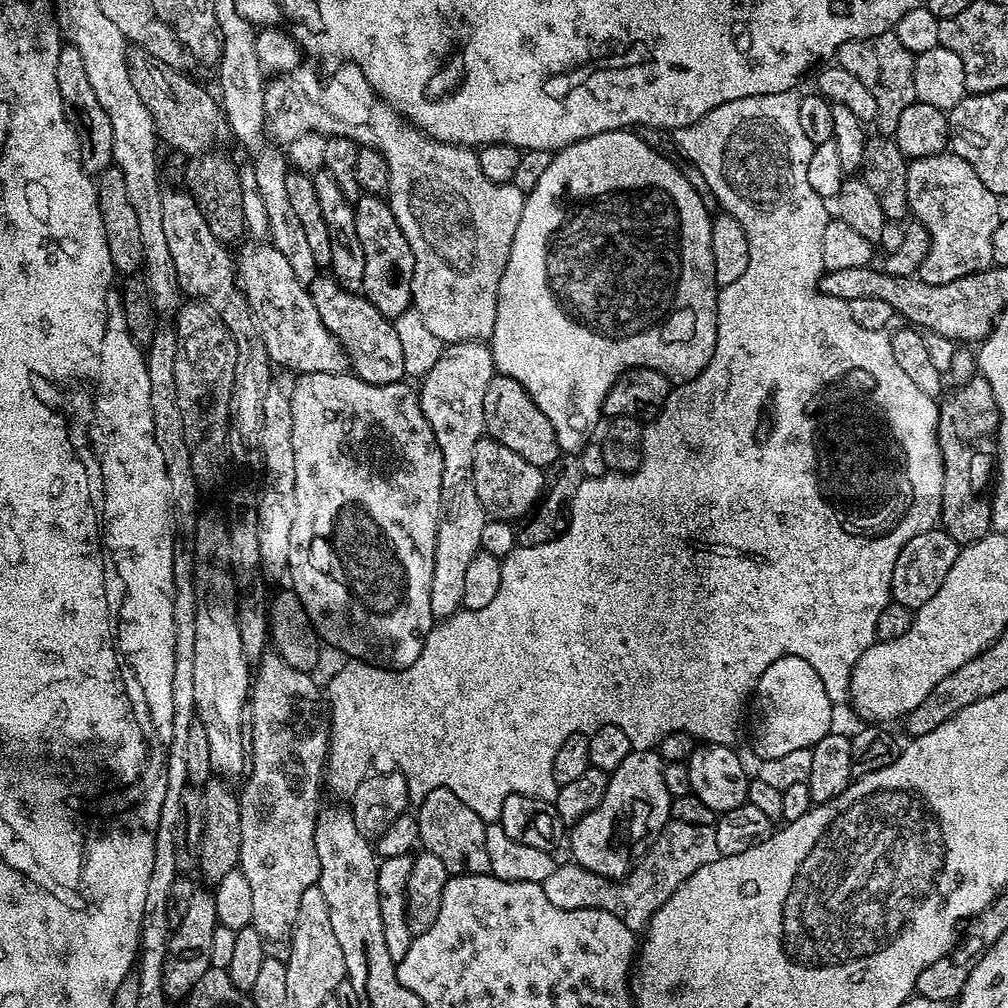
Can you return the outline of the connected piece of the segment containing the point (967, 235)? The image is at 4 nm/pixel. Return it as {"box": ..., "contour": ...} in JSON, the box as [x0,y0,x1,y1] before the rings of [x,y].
{"box":[906,150,1002,282],"contour":[[[951,150],[913,160],[906,174],[906,194],[911,215],[930,234],[930,250],[920,267],[919,279],[929,282],[957,280],[974,272],[983,272],[992,264],[992,239],[1002,219],[1001,201],[982,186],[982,178],[974,174],[974,166],[970,166],[970,162],[958,158]]]}

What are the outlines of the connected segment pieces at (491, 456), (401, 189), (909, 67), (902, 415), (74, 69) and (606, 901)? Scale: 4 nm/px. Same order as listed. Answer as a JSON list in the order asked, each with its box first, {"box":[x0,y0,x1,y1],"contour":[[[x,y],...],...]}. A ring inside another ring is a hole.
[{"box":[474,436,546,521],"contour":[[[489,436],[481,437],[474,448],[474,490],[478,490],[478,502],[482,502],[485,512],[493,520],[519,521],[536,507],[541,499],[546,485],[543,469],[531,466],[524,458],[519,457],[514,450],[502,446],[500,442]]]},{"box":[264,62,525,345],"contour":[[[344,62],[337,68],[340,69],[329,80],[320,80],[319,74],[314,69],[301,66],[294,69],[293,72],[284,72],[281,76],[267,81],[264,89],[264,131],[269,141],[280,146],[287,146],[290,142],[294,142],[294,138],[302,138],[302,134],[317,132],[327,137],[350,138],[361,148],[378,150],[378,154],[382,154],[382,158],[386,158],[386,166],[390,166],[390,186],[386,193],[388,205],[394,210],[394,218],[398,218],[398,226],[402,226],[402,234],[406,234],[406,242],[410,242],[410,250],[414,254],[412,307],[418,310],[418,314],[422,314],[422,322],[426,322],[427,328],[434,333],[434,338],[443,340],[445,345],[467,340],[491,341],[498,306],[498,286],[502,282],[502,274],[506,270],[506,262],[510,258],[510,246],[514,246],[514,230],[518,230],[518,222],[522,218],[525,195],[513,183],[490,182],[490,178],[486,178],[486,174],[482,174],[482,166],[478,166],[476,152],[471,147],[436,140],[433,136],[427,136],[415,124],[407,123],[399,112],[395,112],[386,101],[380,98],[379,94],[370,86],[370,82],[366,82],[366,74],[362,74],[362,70],[357,64]]]},{"box":[835,31,917,134],"contour":[[[895,31],[883,32],[861,40],[847,40],[836,52],[835,63],[841,68],[850,70],[854,78],[866,85],[866,90],[874,94],[878,105],[878,114],[874,121],[875,131],[880,134],[895,133],[898,118],[906,106],[917,103],[914,94],[914,62],[916,56],[902,42],[898,42]]]},{"box":[326,90,944,822],"contour":[[[793,90],[783,92],[782,94],[758,94],[750,98],[738,98],[734,102],[726,102],[722,106],[710,110],[710,114],[698,118],[698,122],[694,122],[690,126],[675,129],[674,144],[678,152],[680,148],[681,154],[688,159],[686,160],[687,163],[697,167],[702,172],[703,177],[706,178],[707,185],[714,192],[719,207],[741,224],[742,230],[745,231],[746,238],[749,240],[749,261],[746,265],[746,270],[743,271],[742,276],[736,282],[721,287],[716,297],[716,349],[710,358],[710,362],[706,362],[704,369],[695,378],[677,383],[669,391],[668,396],[664,400],[663,408],[655,413],[654,419],[656,421],[652,425],[649,423],[644,429],[644,459],[641,460],[635,472],[625,474],[609,471],[603,476],[584,479],[582,483],[576,485],[572,494],[570,501],[572,521],[569,522],[568,529],[566,529],[566,524],[563,531],[556,535],[550,542],[539,544],[538,546],[526,546],[525,548],[518,546],[509,556],[503,557],[500,565],[502,582],[498,586],[498,594],[494,594],[494,599],[490,601],[490,606],[482,606],[482,610],[470,610],[469,608],[461,607],[452,616],[445,616],[439,622],[433,623],[432,628],[428,631],[426,642],[422,646],[422,654],[418,654],[418,658],[408,668],[398,668],[395,670],[391,668],[377,668],[375,664],[366,664],[363,660],[352,660],[351,662],[344,662],[348,664],[342,665],[333,674],[328,688],[326,684],[326,700],[330,705],[330,744],[334,749],[330,756],[330,763],[326,768],[327,787],[332,787],[336,792],[344,792],[344,794],[351,793],[352,789],[358,787],[360,781],[366,775],[366,769],[364,767],[372,760],[372,743],[375,740],[392,740],[392,752],[396,755],[395,767],[403,772],[406,778],[409,797],[413,801],[419,802],[423,800],[426,794],[430,794],[430,790],[445,788],[454,794],[458,794],[458,798],[462,798],[462,802],[466,802],[466,806],[473,808],[483,820],[486,822],[496,822],[499,821],[502,814],[502,802],[510,794],[526,794],[527,796],[537,796],[543,800],[555,801],[558,785],[554,782],[554,774],[552,773],[554,754],[558,754],[558,746],[562,746],[562,742],[566,742],[566,738],[575,732],[591,734],[595,728],[613,724],[625,732],[626,738],[630,738],[632,747],[636,750],[655,749],[663,736],[674,734],[675,732],[685,732],[686,734],[695,736],[697,741],[707,742],[709,744],[735,745],[737,743],[735,741],[736,715],[739,714],[740,707],[744,704],[744,695],[747,692],[749,695],[755,689],[758,678],[764,673],[766,666],[778,662],[778,658],[782,658],[783,656],[797,656],[798,658],[804,658],[806,662],[810,662],[810,666],[814,666],[818,678],[822,678],[822,686],[826,688],[826,694],[831,698],[833,705],[840,706],[843,700],[845,703],[849,699],[848,687],[850,686],[850,678],[852,677],[854,666],[858,662],[858,658],[862,658],[864,651],[870,645],[877,643],[876,627],[878,626],[878,614],[882,614],[882,610],[886,610],[886,606],[892,600],[894,562],[898,562],[898,554],[902,550],[902,546],[906,546],[906,542],[910,542],[910,538],[914,538],[914,534],[922,534],[923,532],[930,531],[931,528],[937,527],[940,518],[942,482],[944,481],[944,459],[941,458],[940,444],[936,438],[936,430],[940,419],[940,404],[935,400],[935,397],[922,394],[922,390],[918,390],[918,386],[914,386],[914,382],[911,381],[907,373],[903,372],[902,366],[895,359],[892,337],[887,331],[865,330],[863,326],[858,326],[858,322],[854,322],[854,314],[850,314],[848,301],[822,298],[822,293],[819,289],[820,278],[826,271],[822,262],[822,234],[826,234],[826,226],[830,219],[830,208],[821,196],[814,194],[814,186],[810,186],[810,182],[806,182],[806,170],[810,167],[810,154],[814,145],[810,142],[810,138],[806,138],[806,133],[802,131],[802,125],[798,119],[800,97],[801,93]],[[758,380],[764,384],[764,397],[768,397],[768,391],[774,392],[774,418],[778,421],[774,425],[774,436],[770,448],[764,445],[762,446],[762,450],[758,450],[754,454],[754,450],[742,448],[740,396],[744,396],[744,388],[756,388],[756,382]],[[805,400],[810,400],[810,410],[812,412],[802,415],[802,405],[805,403]],[[819,440],[824,440],[824,444],[828,448],[816,448],[816,443]],[[352,740],[356,740],[357,748],[348,749],[352,744]]]},{"box":[58,43,114,174],"contour":[[[65,43],[58,54],[58,94],[62,94],[64,110],[76,131],[84,169],[90,174],[99,174],[113,167],[114,130],[110,130],[110,118],[106,118],[106,110],[102,110],[90,87],[90,77],[82,63],[82,54],[70,43]]]},{"box":[543,819,719,934],"contour":[[[669,819],[667,826],[657,834],[656,841],[636,861],[627,876],[609,880],[606,876],[586,870],[581,864],[560,862],[543,885],[546,898],[550,898],[554,906],[562,906],[562,910],[601,908],[614,914],[614,918],[622,918],[630,931],[640,934],[647,929],[652,916],[664,905],[666,898],[670,898],[670,894],[674,894],[678,886],[694,874],[694,870],[702,870],[702,866],[714,862],[719,856],[715,827],[693,826],[691,822]]]}]

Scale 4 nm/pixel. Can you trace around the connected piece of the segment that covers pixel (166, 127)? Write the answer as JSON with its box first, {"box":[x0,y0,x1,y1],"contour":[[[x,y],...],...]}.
{"box":[128,46,230,157],"contour":[[[135,46],[128,50],[128,69],[130,82],[134,82],[134,90],[138,90],[138,98],[150,110],[150,118],[154,118],[156,135],[172,148],[185,152],[185,157],[202,156],[206,152],[219,149],[219,144],[230,140],[228,119],[220,106],[219,99],[212,96],[200,84],[192,84],[191,75],[166,66],[166,62],[154,58],[146,50]]]}

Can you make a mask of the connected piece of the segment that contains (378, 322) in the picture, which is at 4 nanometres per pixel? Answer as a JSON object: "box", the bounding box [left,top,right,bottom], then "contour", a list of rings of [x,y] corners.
{"box":[310,274,406,386],"contour":[[[330,274],[316,275],[310,291],[314,306],[318,306],[322,324],[334,338],[338,338],[342,350],[348,355],[351,375],[378,386],[399,384],[405,379],[406,362],[402,358],[398,330],[393,321],[379,313],[378,306],[374,306],[360,292],[346,290]]]}

